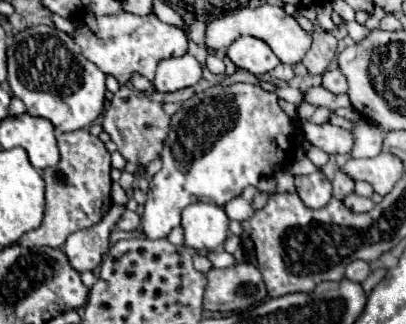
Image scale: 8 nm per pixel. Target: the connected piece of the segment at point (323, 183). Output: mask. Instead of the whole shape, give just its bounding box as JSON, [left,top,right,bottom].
[296,171,332,209]

